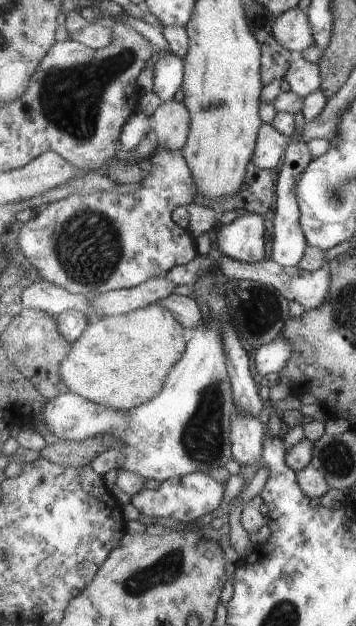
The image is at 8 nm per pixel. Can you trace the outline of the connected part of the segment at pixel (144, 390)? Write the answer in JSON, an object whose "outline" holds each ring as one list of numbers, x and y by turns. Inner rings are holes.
{"outline":[[158,303,126,314,107,315,101,321,93,321,83,337,73,344,74,349,62,363,62,376,70,387,70,391,107,408,130,412,136,407,149,403,162,393,171,372,187,353,189,338,190,332,187,327,175,317,170,309]]}

